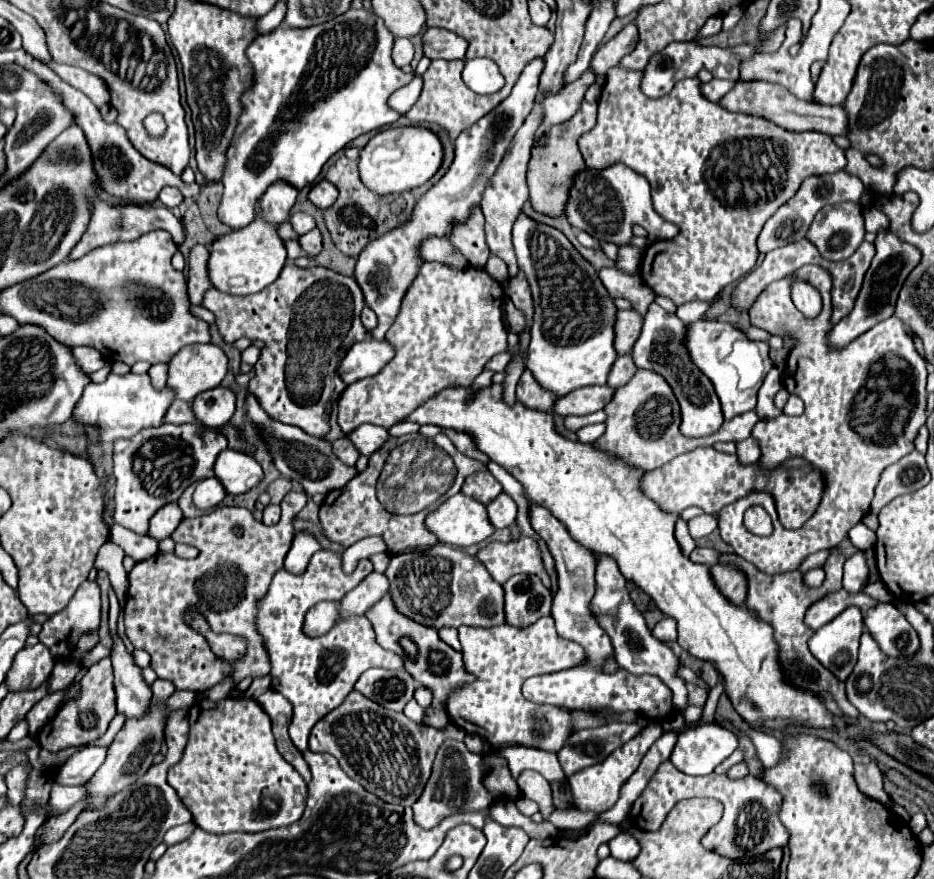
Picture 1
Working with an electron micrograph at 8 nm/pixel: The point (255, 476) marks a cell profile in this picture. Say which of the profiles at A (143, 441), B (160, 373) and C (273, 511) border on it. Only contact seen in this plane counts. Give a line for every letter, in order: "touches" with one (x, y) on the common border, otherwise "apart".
A: touches (216, 459)
B: apart
C: apart

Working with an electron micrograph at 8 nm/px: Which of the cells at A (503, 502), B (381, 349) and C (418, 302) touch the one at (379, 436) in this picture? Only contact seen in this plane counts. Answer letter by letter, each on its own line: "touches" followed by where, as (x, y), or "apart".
A: apart
B: apart
C: touches (368, 423)

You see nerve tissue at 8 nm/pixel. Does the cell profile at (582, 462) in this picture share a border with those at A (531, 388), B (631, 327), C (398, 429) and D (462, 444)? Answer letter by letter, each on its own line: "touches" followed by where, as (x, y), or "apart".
A: touches (533, 408)
B: apart
C: touches (412, 422)
D: touches (472, 440)

